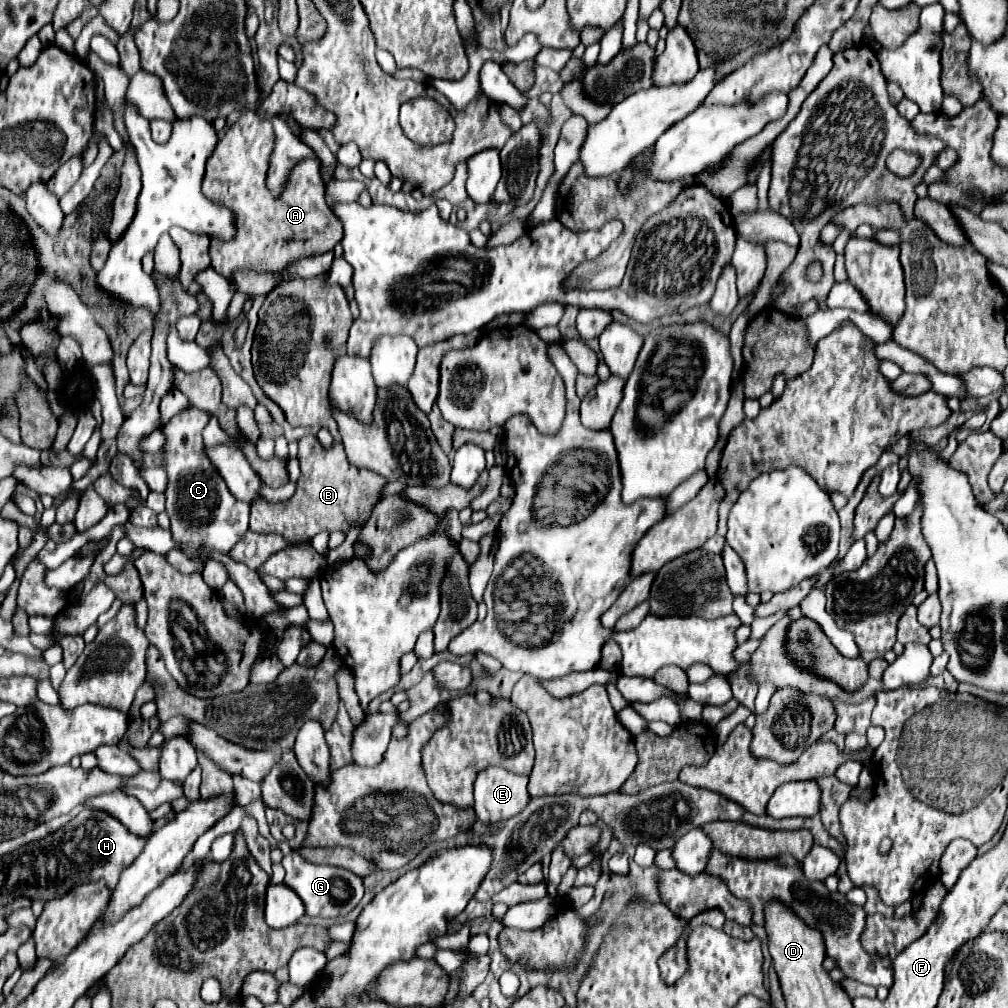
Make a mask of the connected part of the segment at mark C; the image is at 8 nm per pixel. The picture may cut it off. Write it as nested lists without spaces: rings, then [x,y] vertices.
[[[193,404],[173,416],[165,426],[165,446],[163,446],[163,468],[167,472],[167,490],[165,490],[165,512],[171,520],[171,534],[173,540],[179,544],[179,550],[187,554],[195,562],[205,562],[207,554],[227,554],[235,542],[247,532],[249,528],[249,504],[239,502],[227,488],[225,480],[217,472],[217,468],[211,464],[209,456],[205,454],[205,444],[203,444],[203,430],[209,424],[211,416]]]

